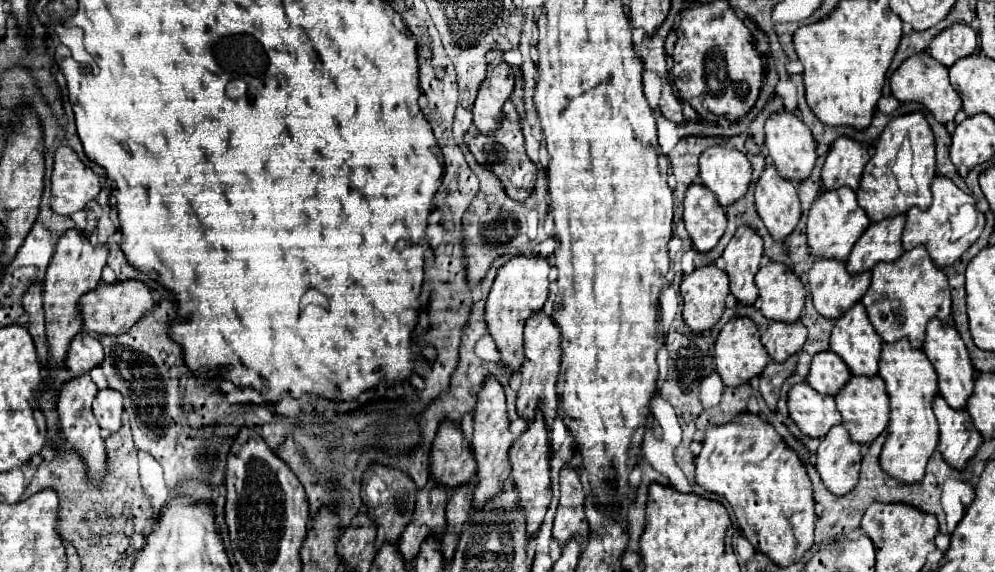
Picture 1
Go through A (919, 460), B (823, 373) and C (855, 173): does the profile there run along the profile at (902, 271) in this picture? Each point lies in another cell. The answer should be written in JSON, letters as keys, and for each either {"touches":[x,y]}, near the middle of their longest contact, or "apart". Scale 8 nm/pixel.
{"A":{"touches":[907,340]},"B":"apart","C":"apart"}

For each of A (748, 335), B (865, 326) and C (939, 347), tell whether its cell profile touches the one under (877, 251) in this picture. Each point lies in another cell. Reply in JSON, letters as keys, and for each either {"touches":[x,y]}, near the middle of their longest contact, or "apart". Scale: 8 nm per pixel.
{"A":"apart","B":"apart","C":"apart"}

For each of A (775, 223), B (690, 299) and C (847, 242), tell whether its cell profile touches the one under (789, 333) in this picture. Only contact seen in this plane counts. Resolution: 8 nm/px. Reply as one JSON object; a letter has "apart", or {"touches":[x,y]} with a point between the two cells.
{"A":"apart","B":"apart","C":"apart"}

